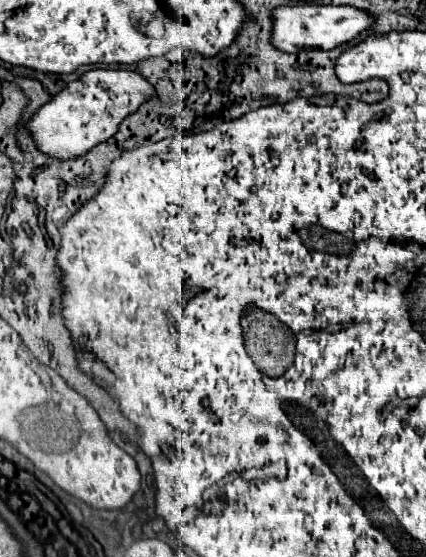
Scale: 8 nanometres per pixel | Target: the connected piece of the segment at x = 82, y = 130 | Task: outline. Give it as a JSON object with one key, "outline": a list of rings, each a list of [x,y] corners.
{"outline":[[[88,70],[40,106],[26,128],[42,154],[70,160],[114,136],[120,122],[152,98],[156,98],[154,86],[136,70]]]}

